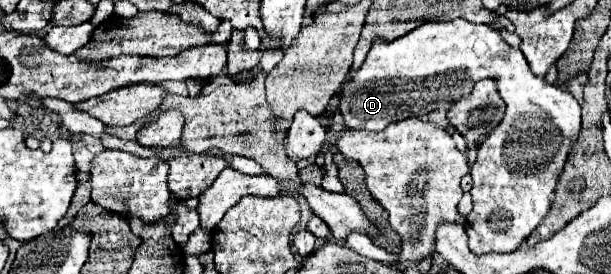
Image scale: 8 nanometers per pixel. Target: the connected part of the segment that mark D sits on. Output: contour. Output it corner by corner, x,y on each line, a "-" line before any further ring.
452,20
452,22
426,22
392,42
376,38
364,64
352,74
352,80
340,88
338,110
344,118
346,128
376,132
392,122
410,116
424,116
446,102
456,102
462,96
468,96
468,92
480,78
492,78
496,82
498,92
506,102
506,114
504,122
500,124
500,130
494,130
478,146
478,158
470,168
470,174
474,178
474,186
470,190
474,200
474,210
466,216
468,246
474,254
514,252
550,210
552,192
562,174
572,144
576,142
580,132
580,104
568,90
560,90
558,86
548,84
544,78
534,76
524,54
508,46
500,38
498,30
494,30
488,24

